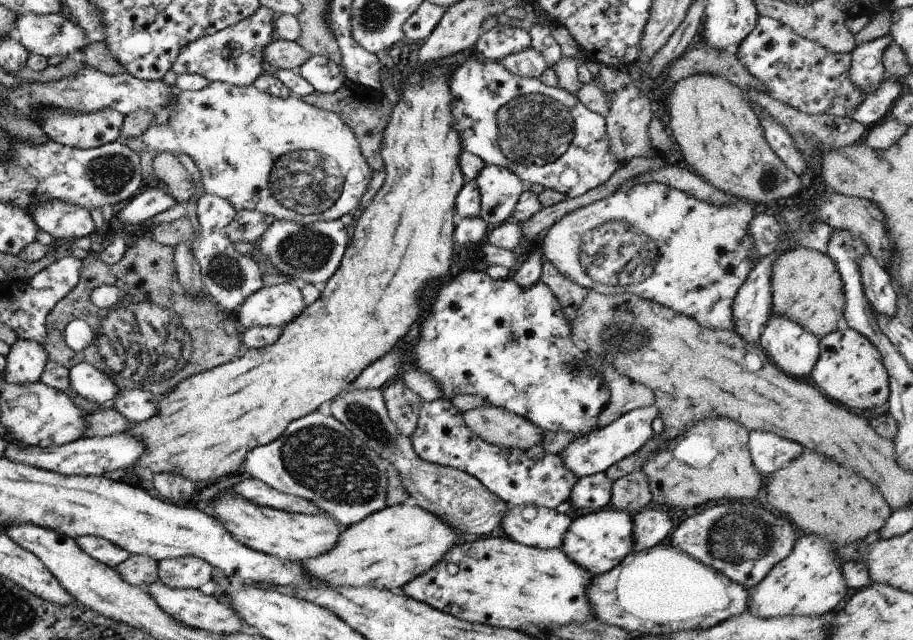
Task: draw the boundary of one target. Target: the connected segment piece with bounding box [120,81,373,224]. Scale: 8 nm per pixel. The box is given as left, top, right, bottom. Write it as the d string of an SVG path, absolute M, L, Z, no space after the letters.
M217 81L199 91L181 91L168 124L152 123L146 135L131 139L121 136L120 140L137 153L188 154L200 170L204 192L227 200L237 212L259 210L276 219L305 224L338 220L348 213L356 215L373 177L356 135L336 113L316 108L291 95L273 97L253 84L237 87Z

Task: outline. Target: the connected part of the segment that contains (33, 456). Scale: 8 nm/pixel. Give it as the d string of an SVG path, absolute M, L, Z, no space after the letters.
M129 432L114 433L105 437L80 437L62 446L42 448L36 445L21 447L16 443L5 442L3 456L11 461L24 463L39 469L54 471L61 475L100 476L111 470L126 470L142 456L144 447Z

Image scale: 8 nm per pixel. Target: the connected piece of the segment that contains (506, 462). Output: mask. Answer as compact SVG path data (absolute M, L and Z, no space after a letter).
M448 399L424 401L416 430L411 436L416 454L429 463L467 472L512 507L528 505L532 508L556 509L559 504L569 500L578 477L564 466L560 456L548 453L535 461L522 448L507 449L491 445L466 426L462 415Z

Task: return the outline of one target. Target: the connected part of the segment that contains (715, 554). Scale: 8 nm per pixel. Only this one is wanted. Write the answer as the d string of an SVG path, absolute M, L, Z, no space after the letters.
M734 501L686 517L671 532L668 543L749 589L791 553L797 539L798 532L788 519L766 512L758 501Z

